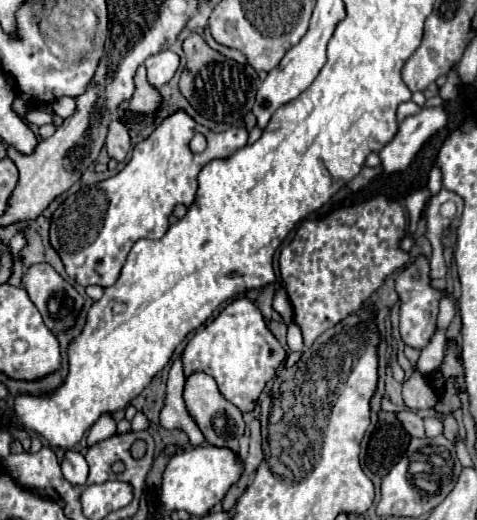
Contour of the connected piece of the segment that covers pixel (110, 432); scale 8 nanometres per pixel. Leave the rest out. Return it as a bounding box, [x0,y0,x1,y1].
[87,415,115,445]

